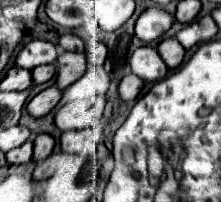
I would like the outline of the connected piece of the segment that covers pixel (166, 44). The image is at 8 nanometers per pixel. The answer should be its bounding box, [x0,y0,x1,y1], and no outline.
[158,38,186,70]

